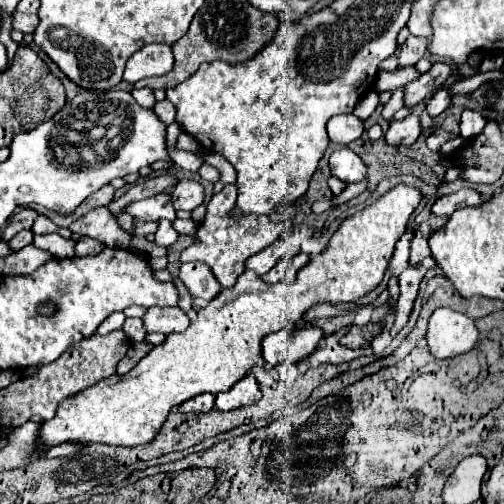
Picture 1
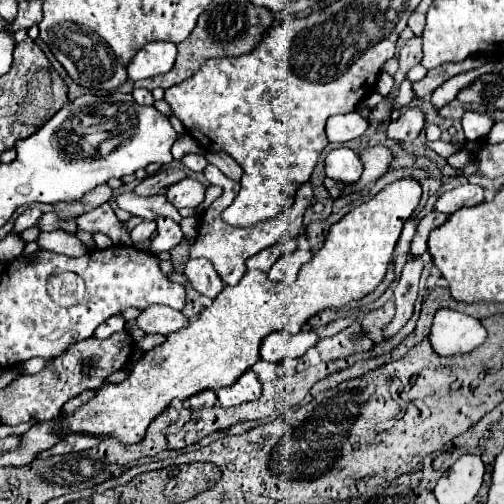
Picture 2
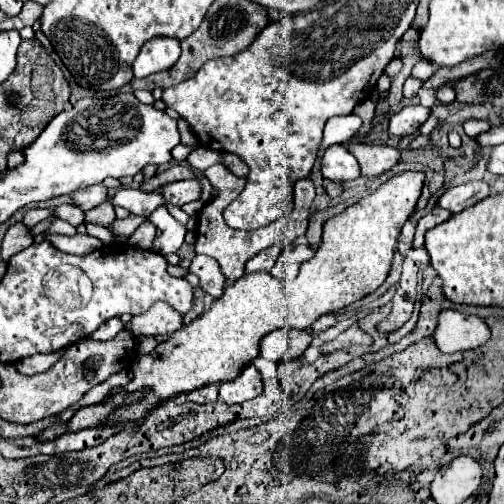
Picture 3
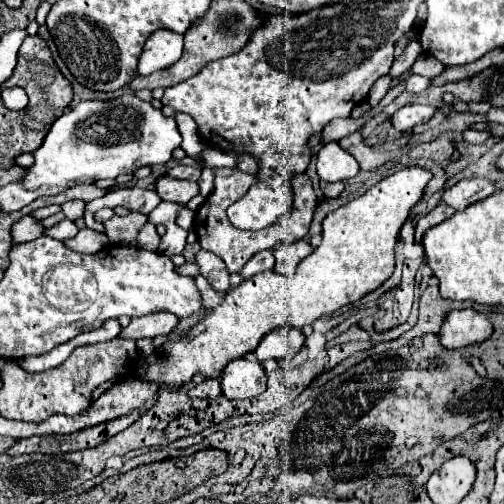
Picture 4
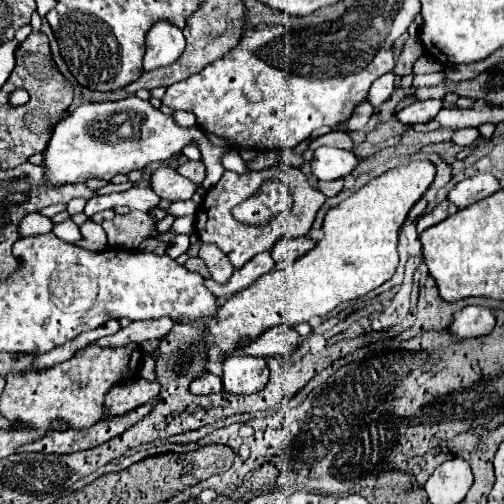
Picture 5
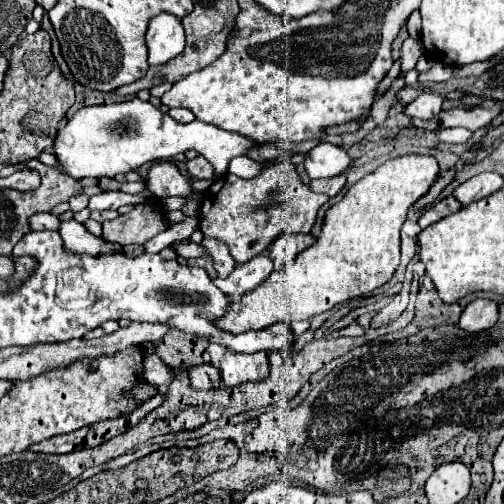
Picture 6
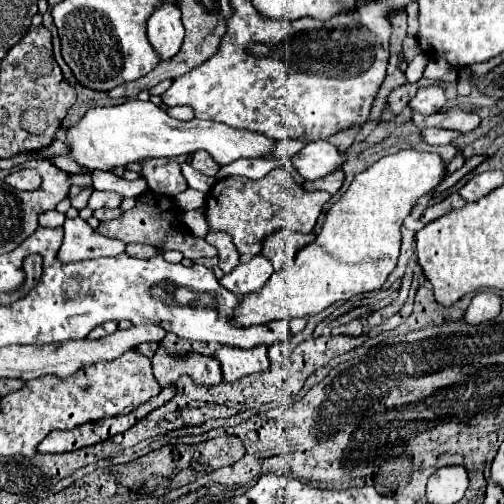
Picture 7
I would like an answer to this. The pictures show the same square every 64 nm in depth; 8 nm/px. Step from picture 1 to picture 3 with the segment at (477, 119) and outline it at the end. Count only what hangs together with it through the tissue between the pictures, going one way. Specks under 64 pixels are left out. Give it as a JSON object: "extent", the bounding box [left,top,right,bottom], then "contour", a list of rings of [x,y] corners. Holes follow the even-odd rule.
{"extent":[464,118,490,138],"contour":[[[472,118],[472,120],[464,122],[464,132],[470,138],[476,138],[476,136],[480,136],[486,130],[490,130],[490,122],[488,120],[476,120],[476,118]]]}

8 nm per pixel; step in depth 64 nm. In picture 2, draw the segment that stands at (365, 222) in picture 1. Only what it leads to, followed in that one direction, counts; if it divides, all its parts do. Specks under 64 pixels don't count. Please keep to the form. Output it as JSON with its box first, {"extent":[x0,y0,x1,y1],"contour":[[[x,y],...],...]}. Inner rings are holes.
{"extent":[54,178,420,444],"contour":[[[404,178],[392,182],[372,200],[348,212],[330,228],[322,250],[300,268],[294,292],[280,292],[280,282],[270,282],[260,270],[248,270],[236,286],[226,286],[214,298],[212,306],[204,308],[186,328],[170,334],[164,344],[146,352],[126,380],[100,386],[78,410],[72,414],[62,412],[58,424],[54,424],[54,432],[60,438],[66,434],[88,434],[138,444],[148,424],[160,416],[174,398],[186,400],[202,390],[232,386],[260,360],[258,348],[262,338],[270,334],[268,324],[296,334],[310,316],[360,300],[384,280],[402,226],[418,206],[420,196],[420,184],[412,178]]]}

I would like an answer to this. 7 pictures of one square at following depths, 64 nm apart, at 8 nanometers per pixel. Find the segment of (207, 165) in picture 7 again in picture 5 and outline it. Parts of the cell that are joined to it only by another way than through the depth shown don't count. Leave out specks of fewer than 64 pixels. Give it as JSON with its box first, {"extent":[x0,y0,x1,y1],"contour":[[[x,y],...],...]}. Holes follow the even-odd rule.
{"extent":[176,160,206,184],"contour":[[[188,160],[188,162],[180,164],[180,166],[176,168],[176,172],[180,172],[180,176],[192,180],[194,184],[200,184],[200,182],[204,180],[204,176],[206,176],[206,168],[204,168],[204,162],[202,162],[202,160],[198,160],[198,162]]]}

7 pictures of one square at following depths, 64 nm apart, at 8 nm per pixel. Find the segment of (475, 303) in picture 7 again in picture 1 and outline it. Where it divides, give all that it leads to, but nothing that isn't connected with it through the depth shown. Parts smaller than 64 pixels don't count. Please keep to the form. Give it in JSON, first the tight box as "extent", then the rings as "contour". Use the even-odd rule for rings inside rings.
{"extent":[426,308,478,358],"contour":[[[436,308],[428,320],[426,332],[430,354],[436,358],[454,358],[466,354],[478,342],[474,320],[450,308]]]}

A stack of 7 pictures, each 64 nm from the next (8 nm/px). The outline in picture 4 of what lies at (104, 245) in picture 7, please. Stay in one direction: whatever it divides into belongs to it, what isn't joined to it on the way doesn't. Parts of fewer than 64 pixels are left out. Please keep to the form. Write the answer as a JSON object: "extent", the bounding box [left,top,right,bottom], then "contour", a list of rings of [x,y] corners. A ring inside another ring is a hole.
{"extent":[48,220,78,240],"contour":[[[62,220],[58,224],[54,224],[52,228],[48,228],[48,236],[56,238],[56,240],[66,240],[66,238],[74,238],[78,234],[78,228],[74,222],[70,220]]]}

